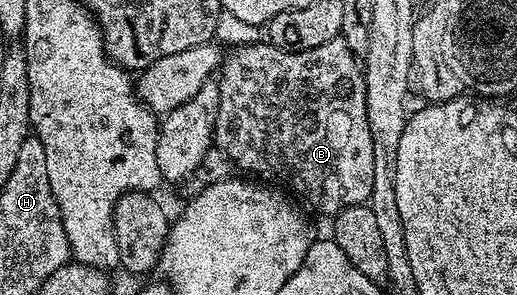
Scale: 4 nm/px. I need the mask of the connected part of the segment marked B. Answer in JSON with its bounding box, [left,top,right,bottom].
[212,38,374,215]

